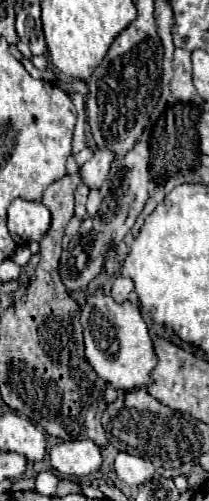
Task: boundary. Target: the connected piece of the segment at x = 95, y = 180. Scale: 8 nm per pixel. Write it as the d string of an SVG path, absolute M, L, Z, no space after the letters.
M97 149L95 155L91 157L91 161L87 161L81 167L81 183L87 185L89 189L99 189L107 177L107 173L109 173L113 159L115 159L115 155L111 151Z

